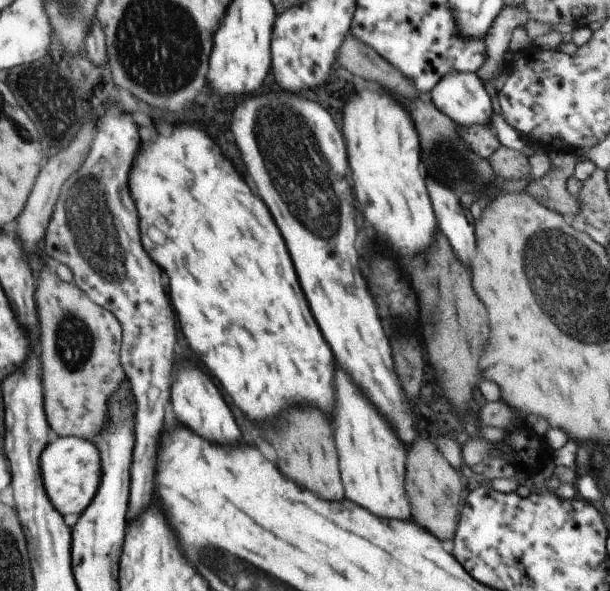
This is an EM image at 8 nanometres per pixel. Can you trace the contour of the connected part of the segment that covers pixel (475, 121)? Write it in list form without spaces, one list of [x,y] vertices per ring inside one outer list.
[[[475,72],[447,73],[427,97],[458,127],[491,127],[489,95]]]

